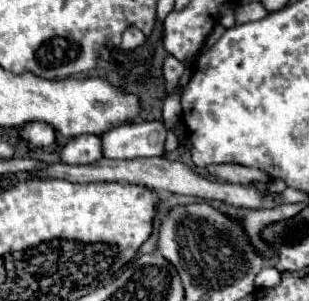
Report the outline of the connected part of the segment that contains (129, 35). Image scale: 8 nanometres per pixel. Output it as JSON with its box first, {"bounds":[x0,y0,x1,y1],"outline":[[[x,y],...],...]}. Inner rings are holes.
{"bounds":[120,27,146,53],"outline":[[[128,27],[128,29],[124,31],[124,35],[122,35],[122,45],[120,45],[120,49],[126,51],[126,53],[130,53],[130,51],[138,49],[138,47],[144,45],[144,43],[146,43],[146,35],[144,35],[142,31],[138,31],[136,27]]]}

